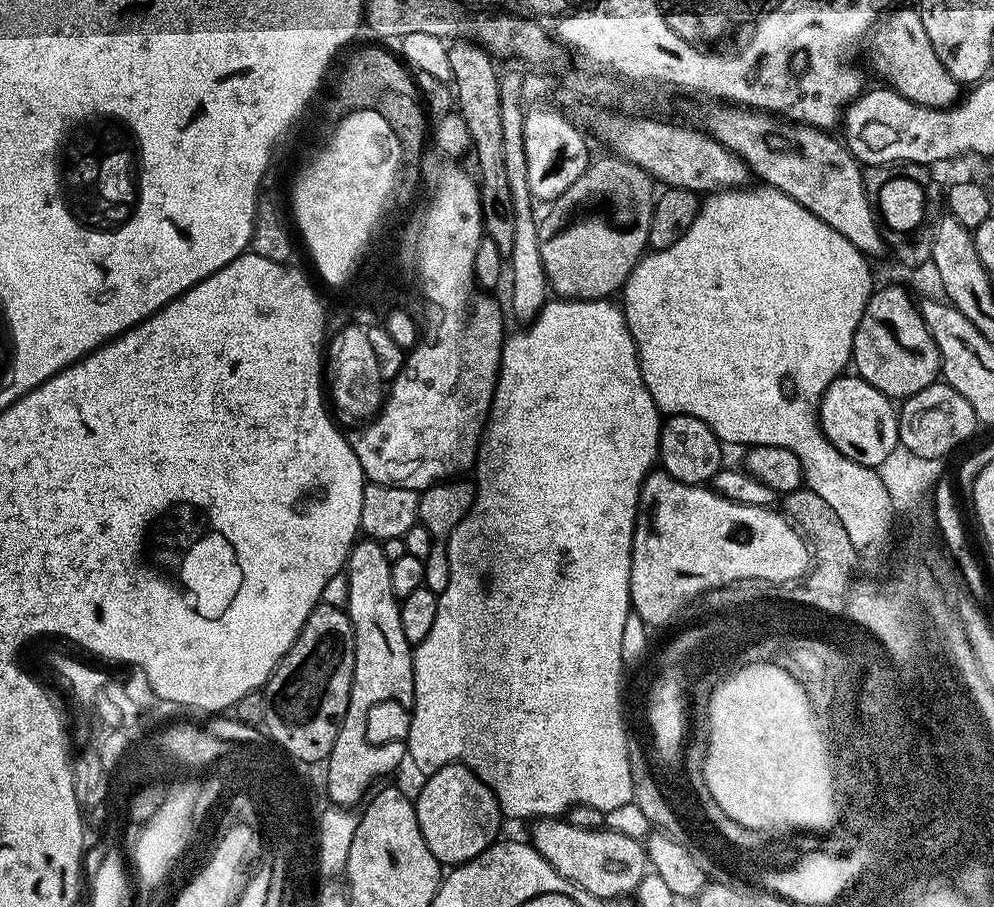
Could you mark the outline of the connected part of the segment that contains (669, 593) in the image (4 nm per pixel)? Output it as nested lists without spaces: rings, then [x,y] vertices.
[[[656,470],[645,480],[640,492],[640,515],[632,539],[632,611],[641,616],[649,629],[664,628],[688,603],[691,605],[697,598],[718,588],[743,585],[745,582],[787,586],[803,581],[813,560],[810,545],[800,535],[800,529],[779,511],[742,506],[738,502],[730,502],[730,498],[719,496],[711,487],[678,482],[667,472]]]

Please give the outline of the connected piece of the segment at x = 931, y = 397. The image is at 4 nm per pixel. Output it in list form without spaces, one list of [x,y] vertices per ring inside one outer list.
[[[935,382],[919,390],[899,405],[900,444],[921,461],[936,460],[964,444],[978,429],[978,421],[970,402],[949,384]]]

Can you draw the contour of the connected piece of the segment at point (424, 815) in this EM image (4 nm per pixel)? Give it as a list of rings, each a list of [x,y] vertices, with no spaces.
[[[450,763],[442,766],[437,772],[431,773],[428,780],[420,788],[420,793],[415,793],[414,803],[418,814],[418,830],[422,830],[422,838],[426,838],[426,846],[430,846],[430,854],[444,866],[465,864],[478,854],[482,854],[491,844],[497,843],[500,832],[502,813],[496,795],[484,785],[471,768],[463,764]]]

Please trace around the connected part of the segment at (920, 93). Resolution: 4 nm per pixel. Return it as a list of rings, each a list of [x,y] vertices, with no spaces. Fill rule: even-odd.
[[[915,7],[894,8],[879,21],[878,27],[871,33],[870,39],[867,41],[866,52],[868,48],[869,66],[884,79],[881,81],[886,82],[887,87],[893,88],[902,98],[927,108],[951,108],[961,99],[962,88],[946,70],[946,66],[942,66],[942,62],[938,62],[938,54],[934,54],[934,46],[930,46],[930,37],[926,34],[926,26],[922,26],[919,11]]]

